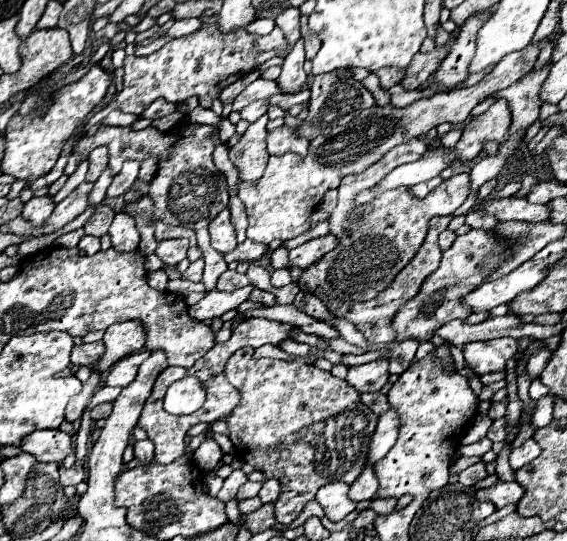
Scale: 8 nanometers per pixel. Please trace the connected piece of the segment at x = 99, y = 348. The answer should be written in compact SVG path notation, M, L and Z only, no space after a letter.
M98 341L98 343L84 343L84 345L78 345L72 349L72 365L86 365L88 363L96 363L102 355L104 355L104 343Z

